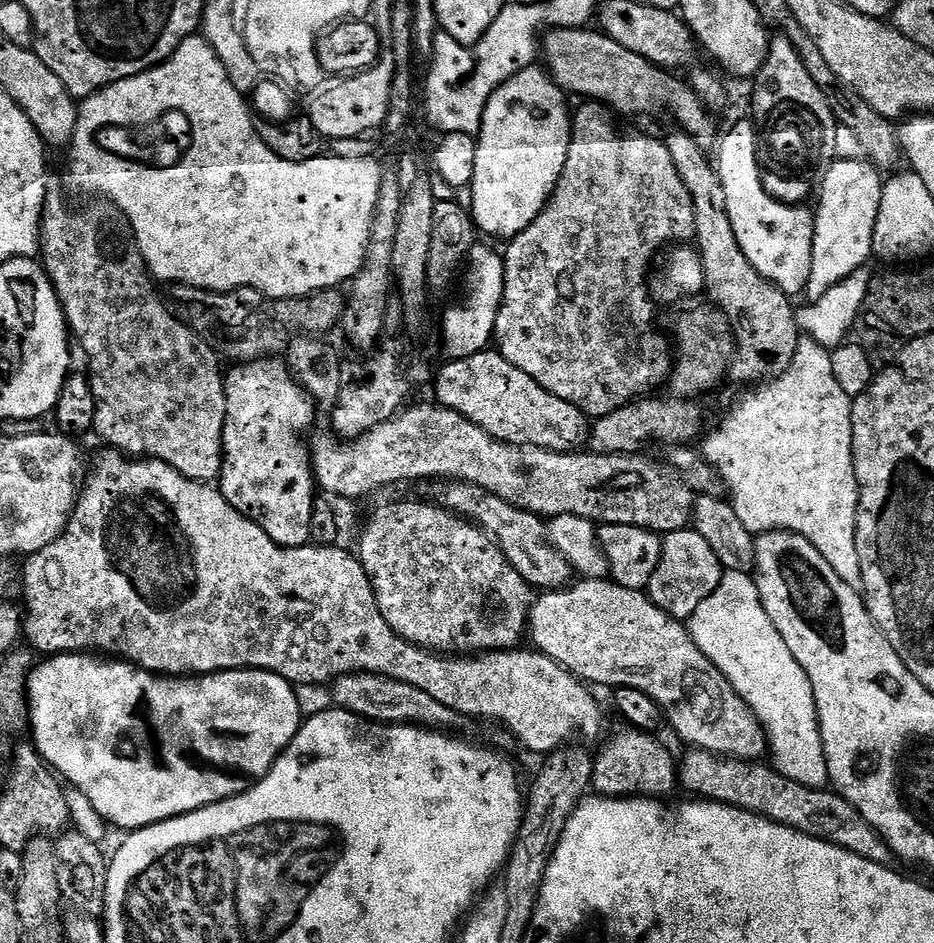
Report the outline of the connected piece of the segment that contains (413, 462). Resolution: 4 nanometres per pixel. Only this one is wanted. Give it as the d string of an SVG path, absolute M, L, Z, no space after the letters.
M438 402L405 407L391 420L374 426L356 440L343 439L325 430L321 436L310 440L310 455L314 479L329 497L341 496L344 500L356 500L368 496L387 484L400 484L403 480L432 480L447 478L452 482L476 484L482 490L490 490L492 496L510 502L541 518L577 516L601 524L638 526L647 532L667 534L681 532L692 524L692 507L697 497L679 473L671 466L643 460L643 455L601 456L591 450L574 452L548 452L545 448L527 448L507 444L494 438L482 426L467 420L462 414L444 408Z

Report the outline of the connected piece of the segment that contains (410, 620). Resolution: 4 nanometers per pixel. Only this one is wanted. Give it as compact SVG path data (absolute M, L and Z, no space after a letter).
M408 500L405 504L384 504L368 520L368 525L364 528L364 533L360 536L360 549L358 555L366 574L370 578L370 586L376 595L378 610L382 610L382 618L390 622L390 626L398 633L403 640L408 640L411 644L417 644L420 648L426 648L430 652L441 654L479 654L482 652L507 652L521 647L520 639L525 639L528 632L528 616L532 612L534 603L534 589L532 585L510 566L506 554L496 545L496 541L474 524L469 524L467 520L455 516L453 512L447 512L445 508L437 506L435 503L415 504Z

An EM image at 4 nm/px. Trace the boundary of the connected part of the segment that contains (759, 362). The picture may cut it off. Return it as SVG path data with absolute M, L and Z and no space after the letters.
M673 130L666 136L670 158L686 182L694 202L696 223L695 247L702 258L704 271L704 292L711 303L728 316L736 338L736 355L730 369L734 378L744 386L756 386L769 378L781 376L794 362L798 342L802 339L800 327L796 324L796 308L785 292L778 290L750 262L734 238L734 226L730 226L730 214L726 210L726 190L718 178L713 161L699 140L687 132Z

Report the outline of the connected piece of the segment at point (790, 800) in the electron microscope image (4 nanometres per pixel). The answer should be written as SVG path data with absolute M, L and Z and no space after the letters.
M689 747L687 751L678 760L678 784L688 794L765 816L768 820L790 826L802 834L810 834L850 850L870 862L887 865L893 859L893 852L876 833L874 826L870 826L870 822L866 822L866 818L862 818L862 814L835 791L802 786L783 776L775 767L767 763L764 765L764 762L733 760L730 756L720 756L704 748Z

